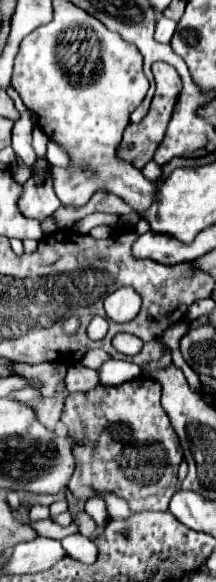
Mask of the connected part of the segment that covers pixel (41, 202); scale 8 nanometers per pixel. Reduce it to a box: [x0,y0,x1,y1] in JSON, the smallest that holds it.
[18,172,60,220]

